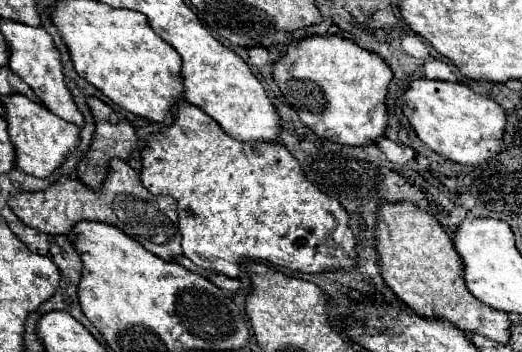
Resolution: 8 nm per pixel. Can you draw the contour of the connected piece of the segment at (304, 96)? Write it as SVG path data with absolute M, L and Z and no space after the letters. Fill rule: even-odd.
M307 36L303 40L293 40L285 44L279 60L273 64L275 84L279 86L283 96L291 100L301 120L317 136L329 138L333 142L349 144L349 146L375 142L379 136L385 134L385 128L387 128L385 96L387 96L387 86L391 78L393 78L393 72L381 56L367 52L355 42L339 36Z

